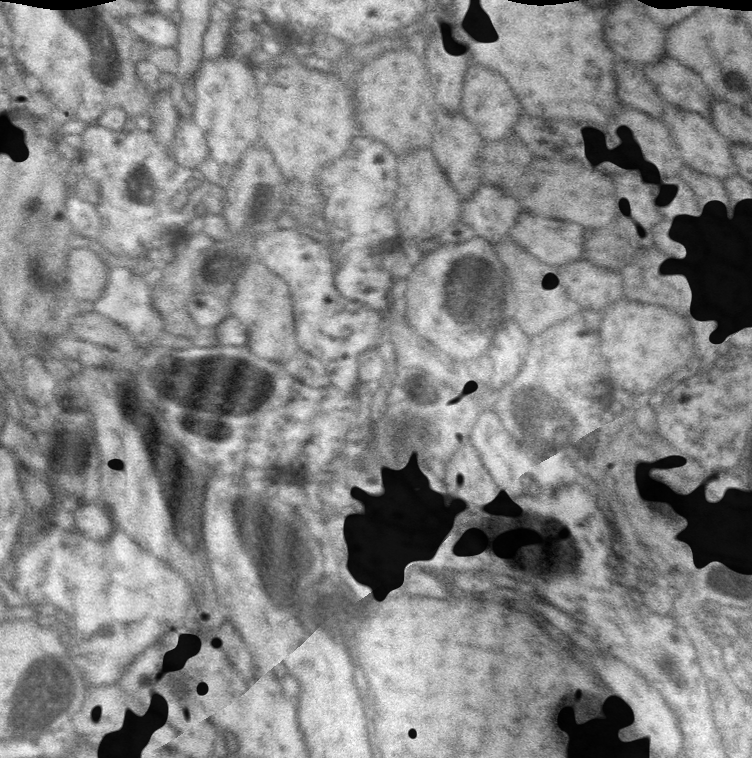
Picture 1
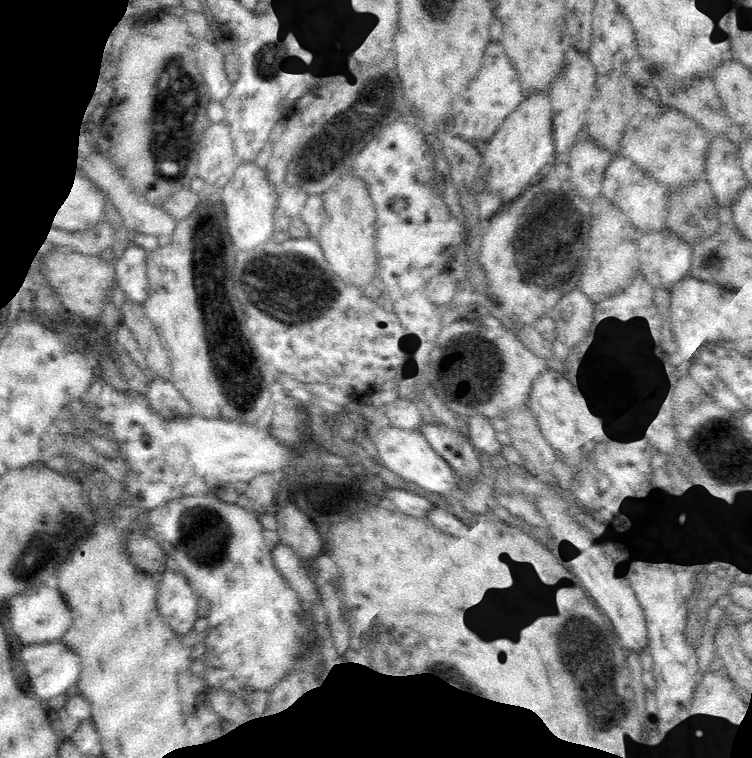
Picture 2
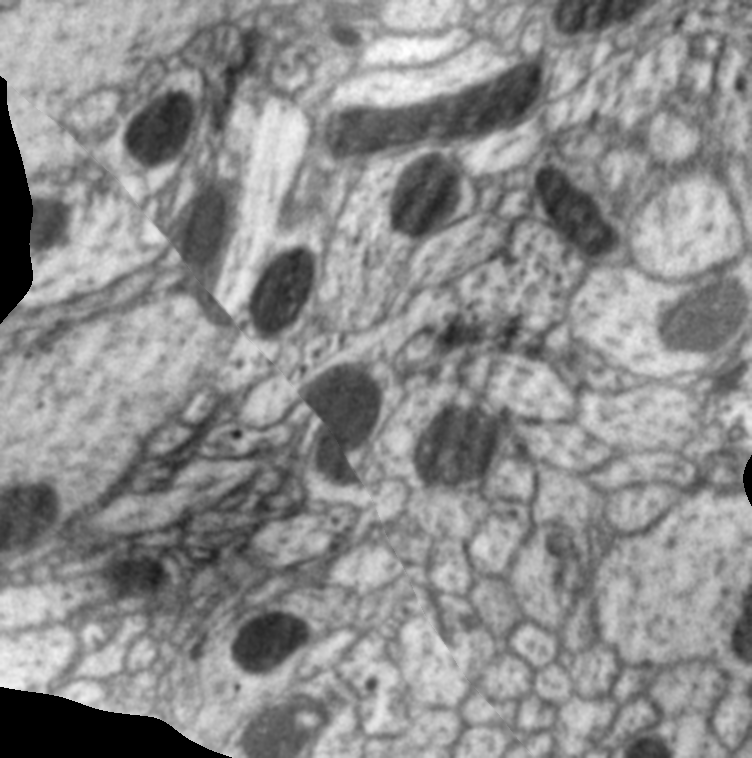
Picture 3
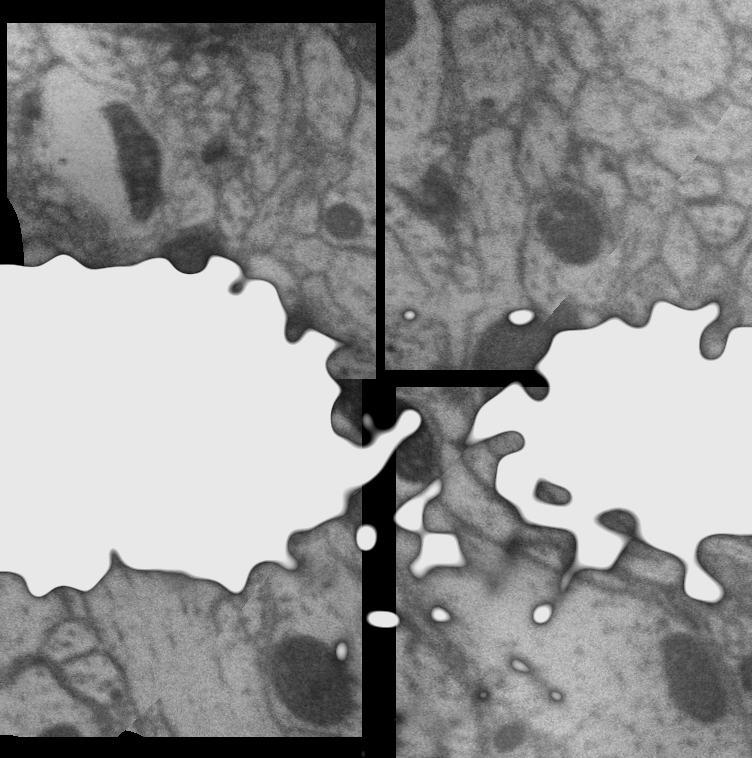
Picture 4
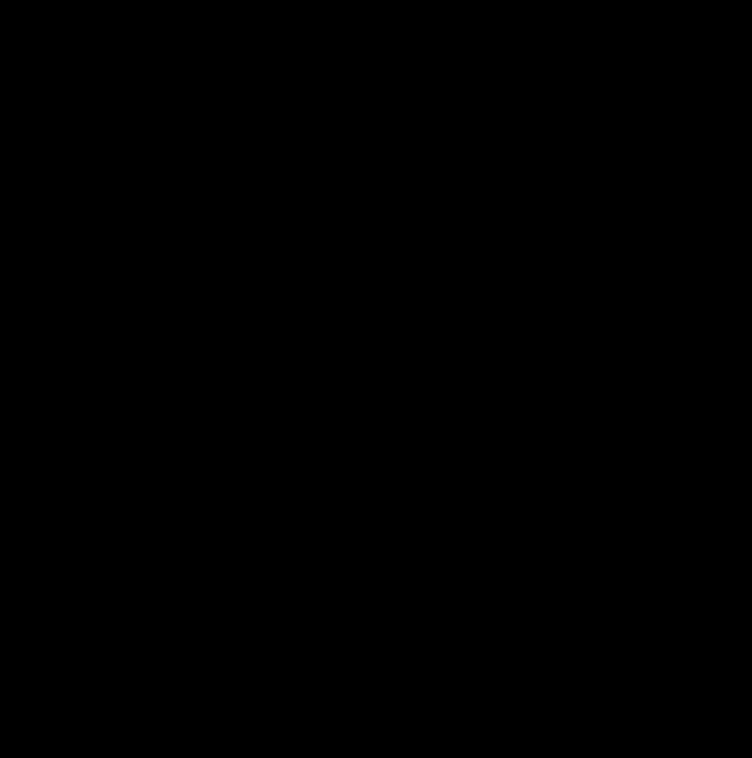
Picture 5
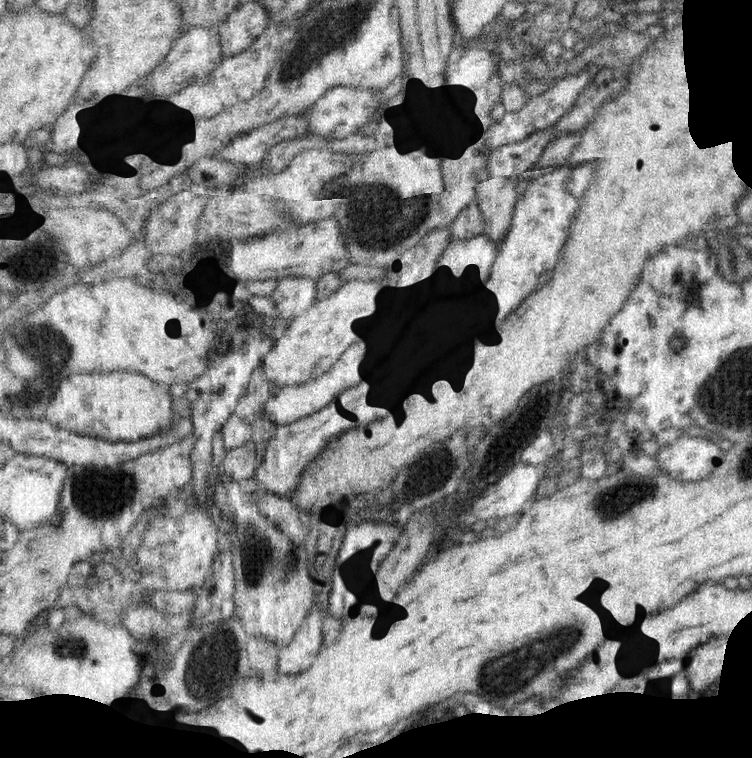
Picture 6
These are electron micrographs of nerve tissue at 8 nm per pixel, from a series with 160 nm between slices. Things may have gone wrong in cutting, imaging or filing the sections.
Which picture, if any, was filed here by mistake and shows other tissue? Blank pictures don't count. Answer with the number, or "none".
none

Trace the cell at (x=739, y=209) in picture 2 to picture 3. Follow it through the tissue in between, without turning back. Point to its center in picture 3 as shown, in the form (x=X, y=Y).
(x=507, y=677)

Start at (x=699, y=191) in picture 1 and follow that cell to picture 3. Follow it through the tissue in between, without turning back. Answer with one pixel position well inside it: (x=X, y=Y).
(x=532, y=713)

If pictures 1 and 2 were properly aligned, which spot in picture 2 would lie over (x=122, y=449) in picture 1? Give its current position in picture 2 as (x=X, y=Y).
(x=197, y=330)

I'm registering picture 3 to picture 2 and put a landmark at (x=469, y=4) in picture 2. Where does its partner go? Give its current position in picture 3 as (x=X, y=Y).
(x=702, y=358)

